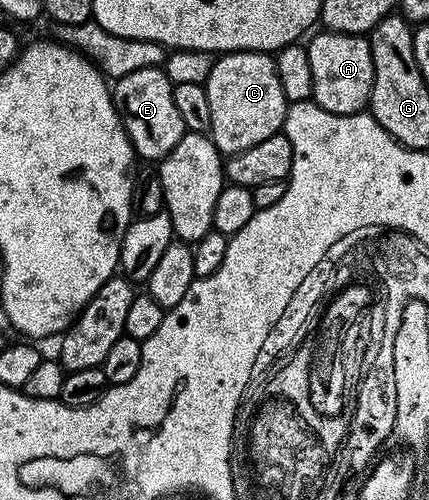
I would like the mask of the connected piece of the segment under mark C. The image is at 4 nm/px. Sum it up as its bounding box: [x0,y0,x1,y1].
[204,53,287,155]

